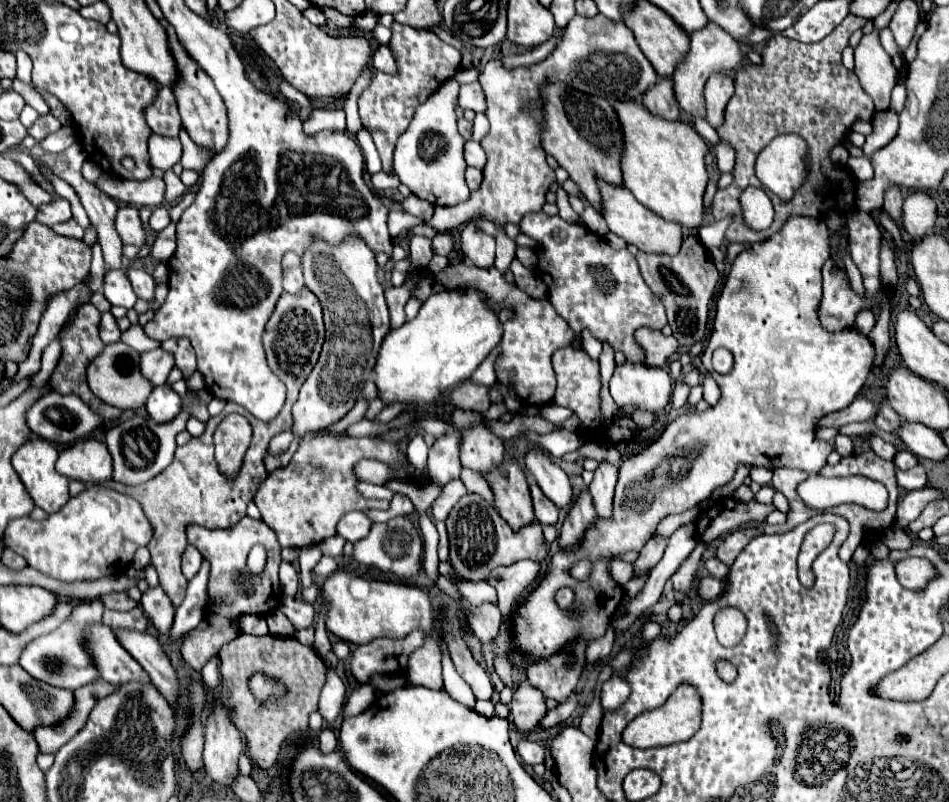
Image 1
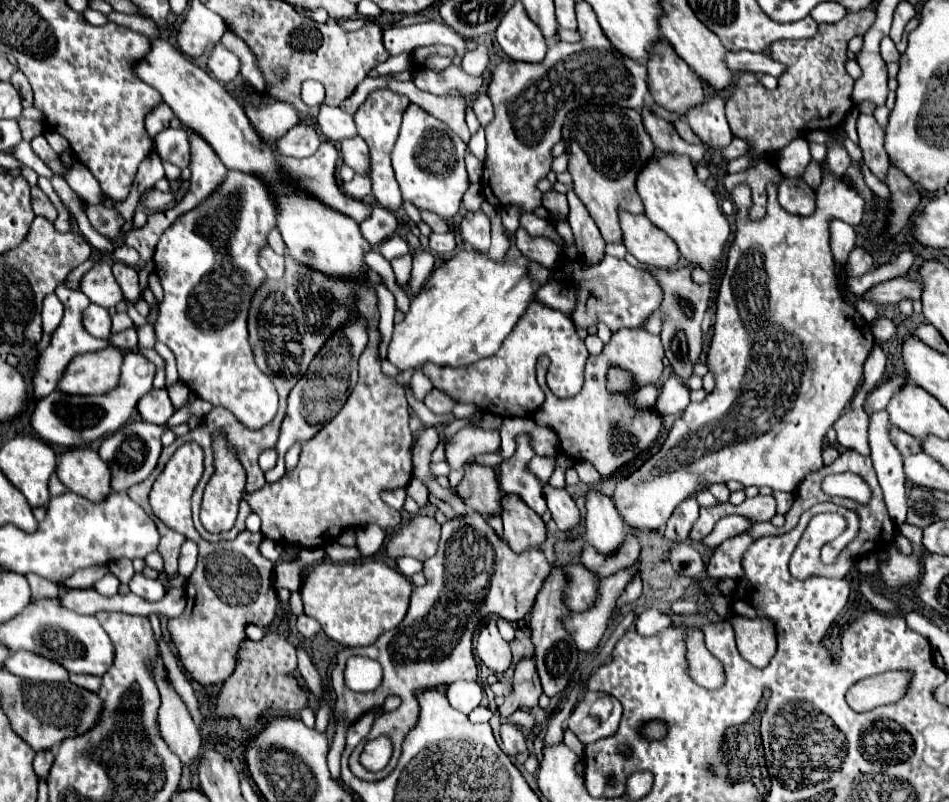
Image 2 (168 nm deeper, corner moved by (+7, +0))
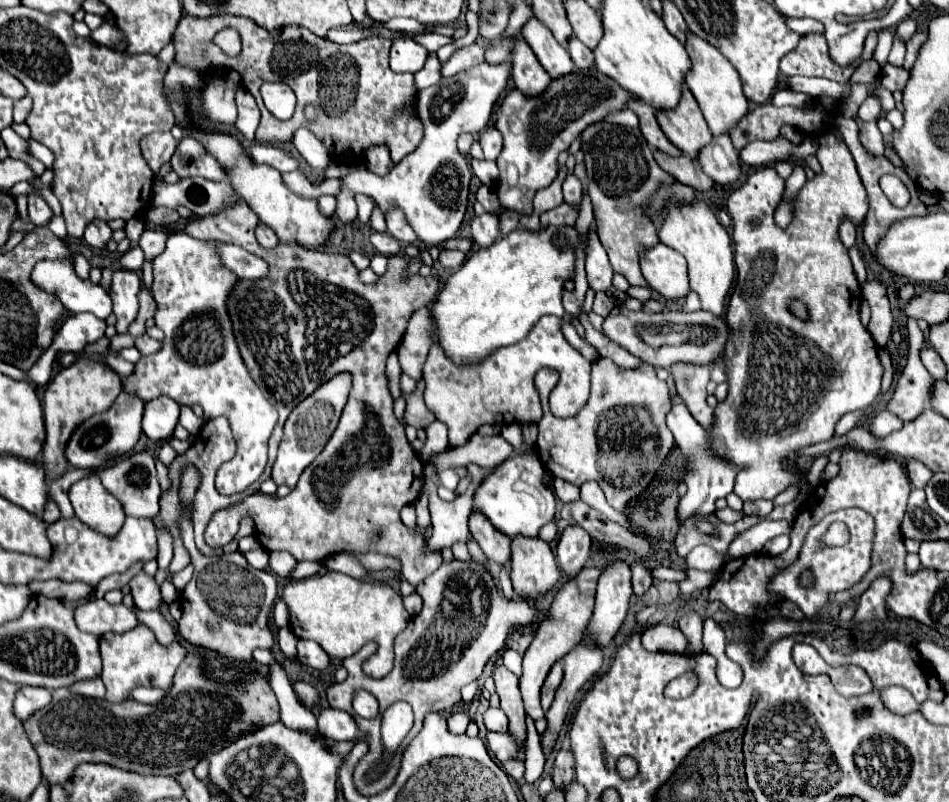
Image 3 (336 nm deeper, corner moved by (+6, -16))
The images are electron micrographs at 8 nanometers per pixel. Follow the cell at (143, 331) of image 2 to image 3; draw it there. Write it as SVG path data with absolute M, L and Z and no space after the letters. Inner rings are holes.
M116 334L116 336L110 338L110 350L118 352L118 350L122 350L126 346L134 346L134 338L132 336L120 336L120 334Z

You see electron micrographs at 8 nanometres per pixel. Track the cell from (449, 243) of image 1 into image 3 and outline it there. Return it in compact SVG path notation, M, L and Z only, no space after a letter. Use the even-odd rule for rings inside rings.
M442 250L440 252L440 264L444 268L456 270L456 268L460 268L464 264L464 260L466 260L466 254L460 252L460 250Z

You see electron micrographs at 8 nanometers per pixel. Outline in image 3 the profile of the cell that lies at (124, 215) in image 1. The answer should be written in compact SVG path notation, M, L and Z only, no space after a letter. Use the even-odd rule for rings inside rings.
M92 220L84 230L84 240L94 248L104 248L104 244L112 238L112 230L104 220Z

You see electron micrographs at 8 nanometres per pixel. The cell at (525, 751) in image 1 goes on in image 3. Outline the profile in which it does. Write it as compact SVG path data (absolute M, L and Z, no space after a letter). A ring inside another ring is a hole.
M488 732L486 734L486 748L492 752L492 756L498 762L506 762L506 760L510 760L510 756L514 756L514 740L510 740L510 734Z

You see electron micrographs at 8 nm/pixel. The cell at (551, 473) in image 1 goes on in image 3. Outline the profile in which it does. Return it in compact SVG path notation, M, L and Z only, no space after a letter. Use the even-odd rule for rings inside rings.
M568 526L558 540L556 558L568 578L576 578L590 556L590 536L584 528Z

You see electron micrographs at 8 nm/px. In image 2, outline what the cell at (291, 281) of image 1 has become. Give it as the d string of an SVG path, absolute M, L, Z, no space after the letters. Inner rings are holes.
M265 246L261 250L259 264L265 270L267 278L271 278L271 280L281 280L285 276L285 260L283 260L283 256L275 254L269 246Z

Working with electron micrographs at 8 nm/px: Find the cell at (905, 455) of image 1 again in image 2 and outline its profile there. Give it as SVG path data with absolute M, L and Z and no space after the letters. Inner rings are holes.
M877 412L869 418L869 446L871 460L885 494L885 504L889 516L897 526L905 522L907 516L907 494L905 494L905 472L903 456L889 440L889 416L887 412Z

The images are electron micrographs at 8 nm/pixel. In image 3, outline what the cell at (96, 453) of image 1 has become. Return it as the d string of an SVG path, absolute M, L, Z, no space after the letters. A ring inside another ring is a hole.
M88 476L70 488L76 518L102 536L116 536L124 524L124 508L114 494L102 488L98 476Z

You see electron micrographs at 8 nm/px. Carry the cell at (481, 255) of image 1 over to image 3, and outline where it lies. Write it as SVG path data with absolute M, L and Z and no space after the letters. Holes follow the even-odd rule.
M484 212L472 220L472 240L478 248L488 248L500 236L500 218L498 214Z

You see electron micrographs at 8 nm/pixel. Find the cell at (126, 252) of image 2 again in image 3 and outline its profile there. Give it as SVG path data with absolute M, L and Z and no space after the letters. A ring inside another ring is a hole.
M138 246L130 248L130 250L120 258L122 268L126 268L126 270L134 270L134 272L142 268L142 262L144 262L144 252L142 252Z

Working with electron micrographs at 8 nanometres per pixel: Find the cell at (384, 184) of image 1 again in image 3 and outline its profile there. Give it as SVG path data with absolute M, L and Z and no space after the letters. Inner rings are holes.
M320 196L320 198L318 198L318 206L320 206L320 212L322 212L324 216L334 216L336 198L334 198L334 196Z

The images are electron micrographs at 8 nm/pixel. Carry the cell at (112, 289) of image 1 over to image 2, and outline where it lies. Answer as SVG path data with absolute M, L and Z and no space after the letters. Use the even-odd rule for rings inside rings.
M97 262L81 280L81 292L97 306L113 308L125 300L113 272L111 264Z

